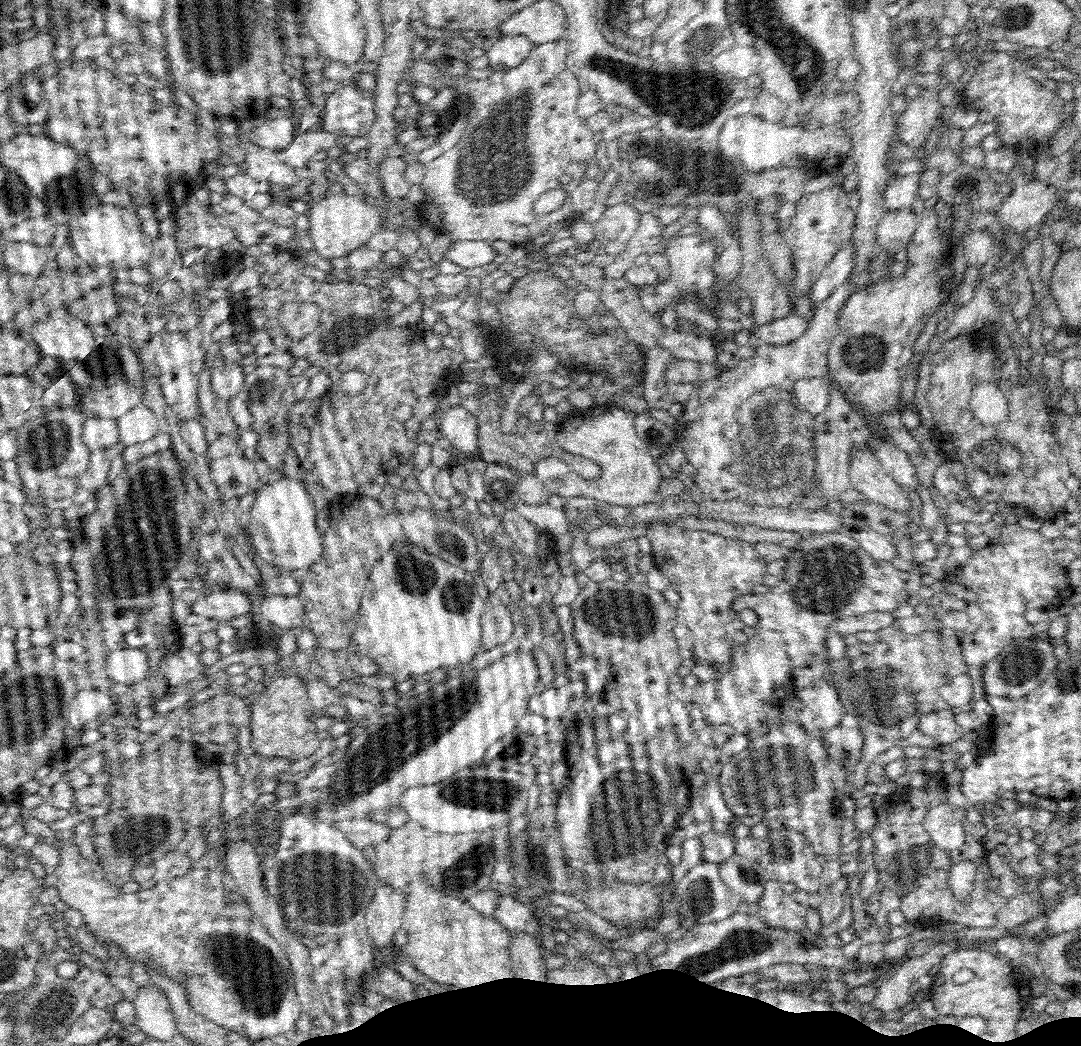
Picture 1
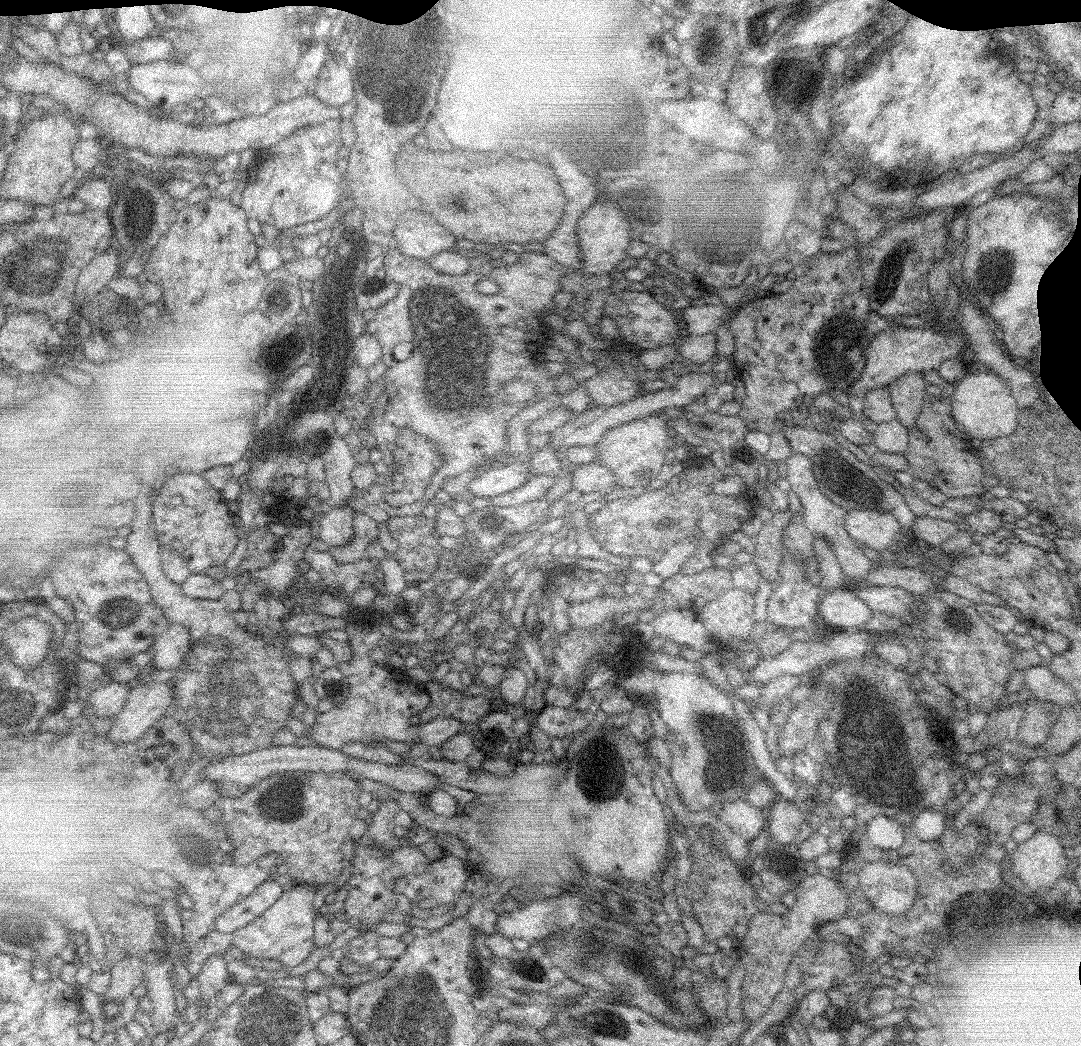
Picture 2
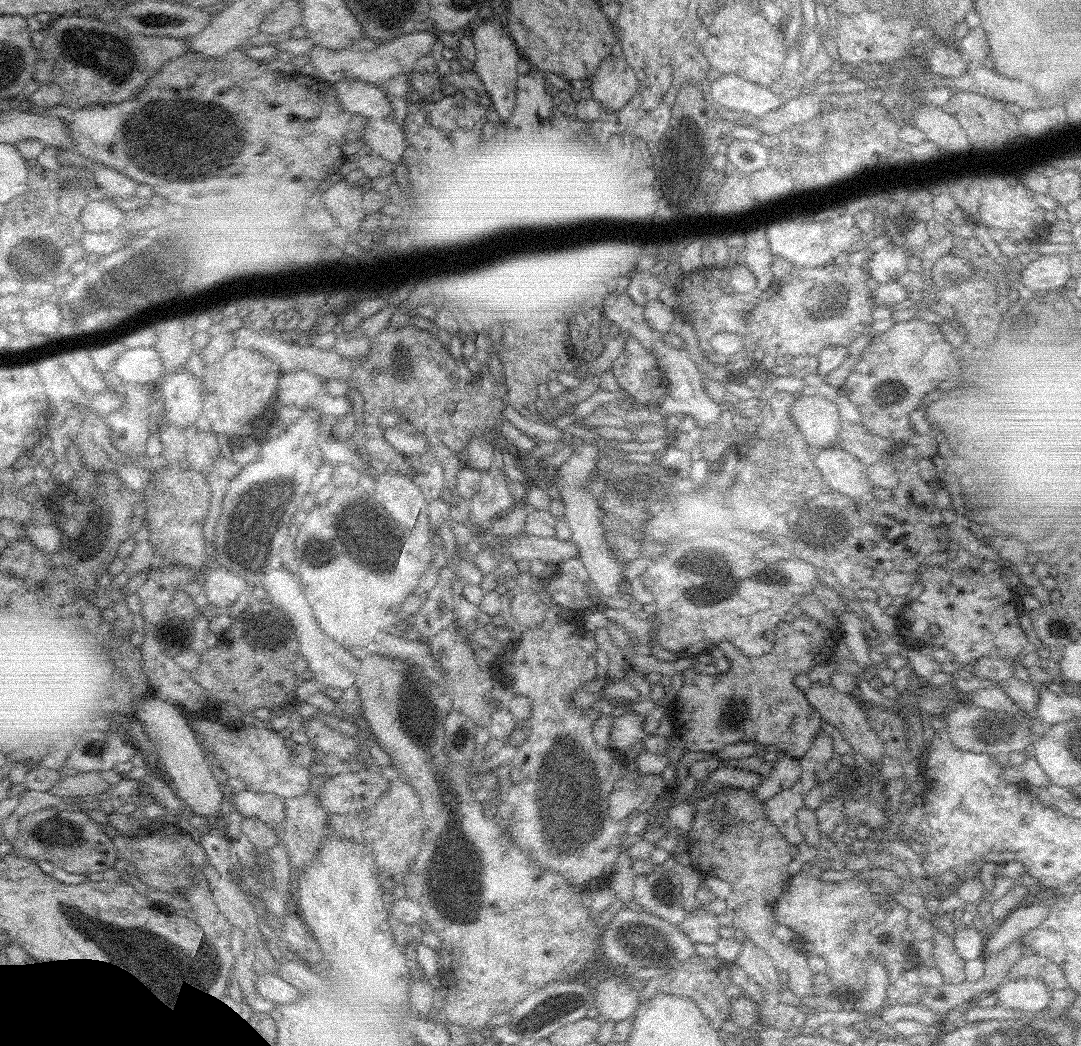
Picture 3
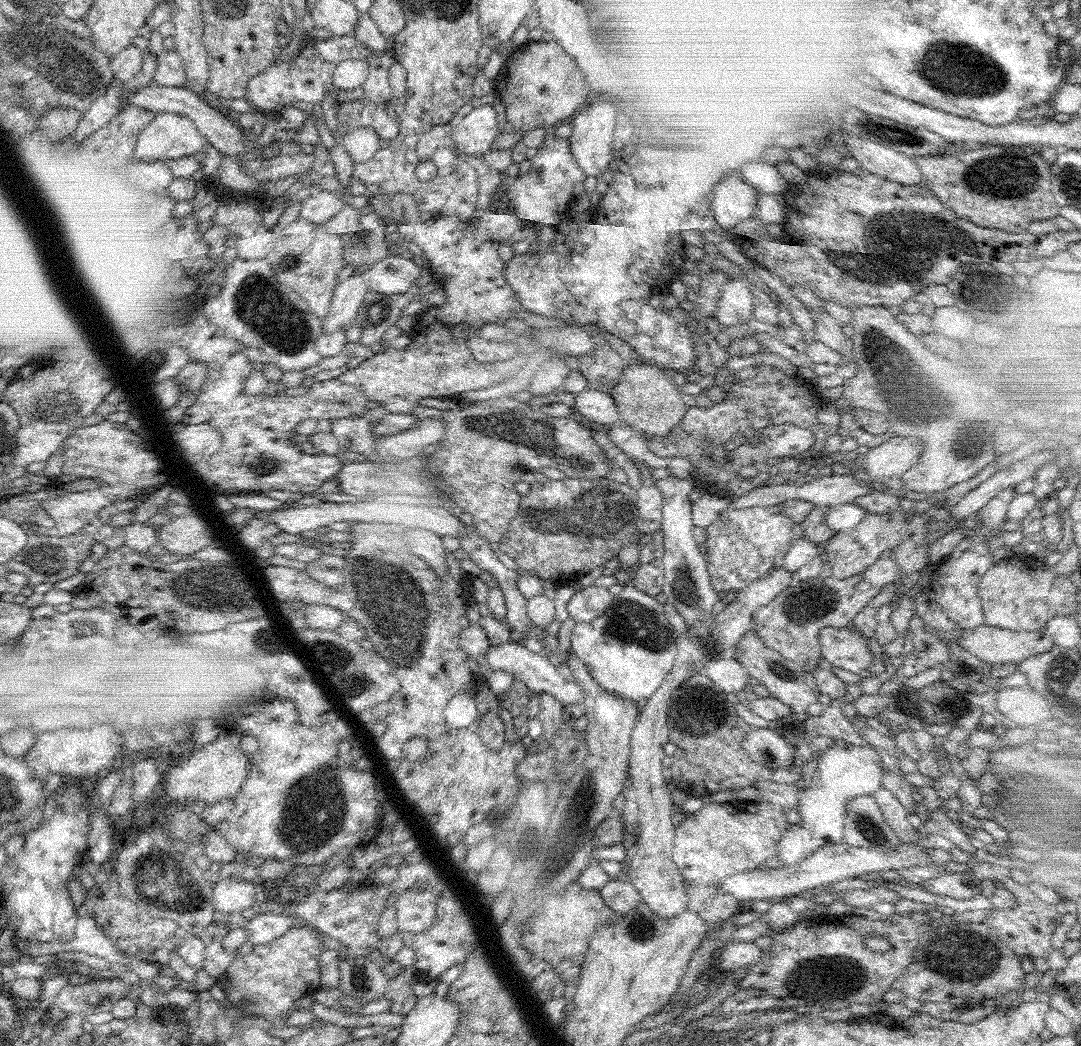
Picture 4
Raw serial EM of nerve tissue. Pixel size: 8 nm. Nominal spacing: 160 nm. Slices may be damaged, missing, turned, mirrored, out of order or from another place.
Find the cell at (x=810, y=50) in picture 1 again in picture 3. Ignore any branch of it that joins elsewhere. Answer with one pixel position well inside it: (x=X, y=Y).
(x=840, y=148)

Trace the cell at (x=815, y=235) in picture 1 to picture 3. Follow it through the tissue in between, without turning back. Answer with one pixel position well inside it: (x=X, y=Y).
(x=777, y=321)

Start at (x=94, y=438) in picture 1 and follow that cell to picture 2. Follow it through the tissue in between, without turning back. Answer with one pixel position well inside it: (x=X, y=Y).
(x=892, y=601)

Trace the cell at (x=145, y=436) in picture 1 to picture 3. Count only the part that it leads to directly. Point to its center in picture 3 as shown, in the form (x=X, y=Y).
(x=141, y=366)

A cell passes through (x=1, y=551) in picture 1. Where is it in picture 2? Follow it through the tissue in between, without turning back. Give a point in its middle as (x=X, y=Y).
(x=1038, y=721)

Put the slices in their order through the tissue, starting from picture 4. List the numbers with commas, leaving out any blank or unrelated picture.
4, 3, 2, 1

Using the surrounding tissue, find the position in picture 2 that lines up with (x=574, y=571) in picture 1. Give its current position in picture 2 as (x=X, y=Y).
(x=432, y=815)

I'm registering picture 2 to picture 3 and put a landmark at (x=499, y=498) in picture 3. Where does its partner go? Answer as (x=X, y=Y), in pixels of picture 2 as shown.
(x=496, y=730)

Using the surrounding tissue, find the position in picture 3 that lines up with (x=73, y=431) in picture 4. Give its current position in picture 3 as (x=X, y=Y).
(x=940, y=318)

